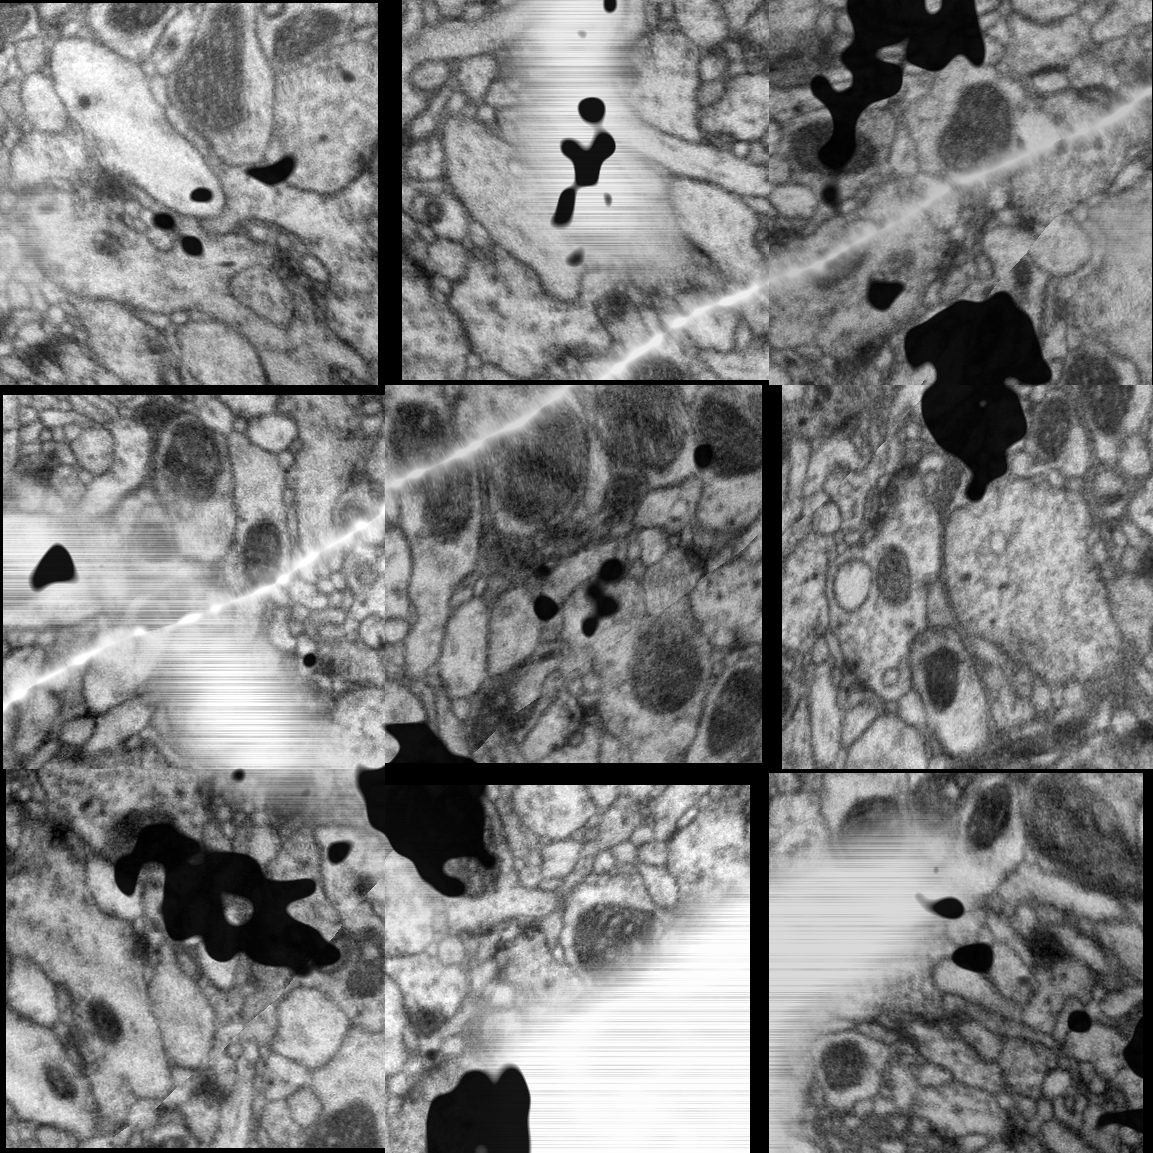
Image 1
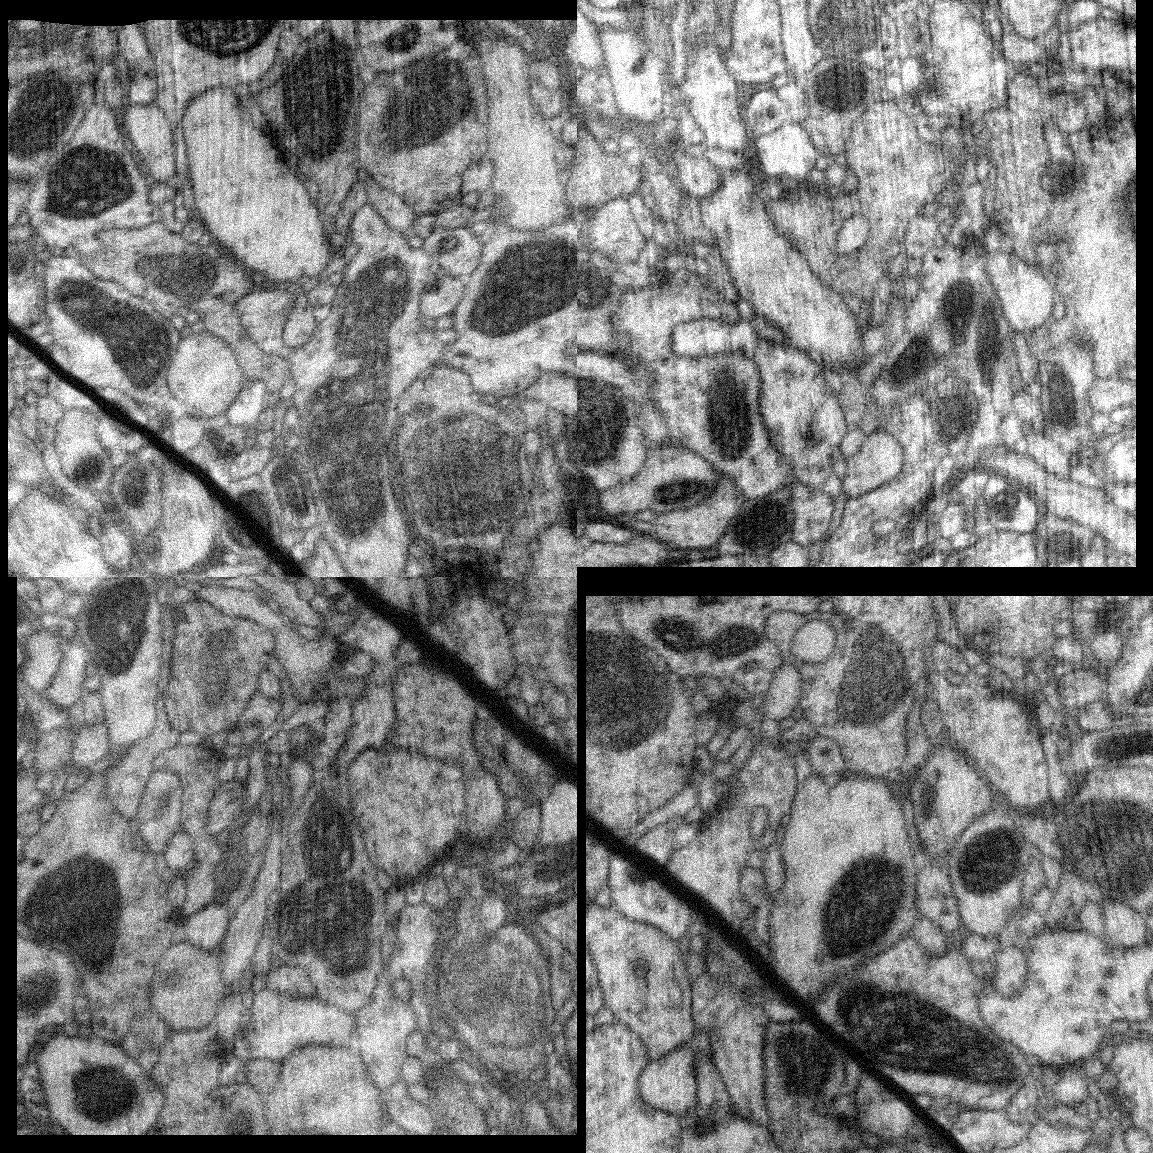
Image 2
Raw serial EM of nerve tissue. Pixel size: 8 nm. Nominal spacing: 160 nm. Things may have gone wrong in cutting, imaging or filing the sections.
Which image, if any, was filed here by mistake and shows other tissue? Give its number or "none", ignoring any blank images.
none

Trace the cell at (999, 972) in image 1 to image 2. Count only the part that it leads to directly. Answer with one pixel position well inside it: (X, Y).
(1011, 976)

